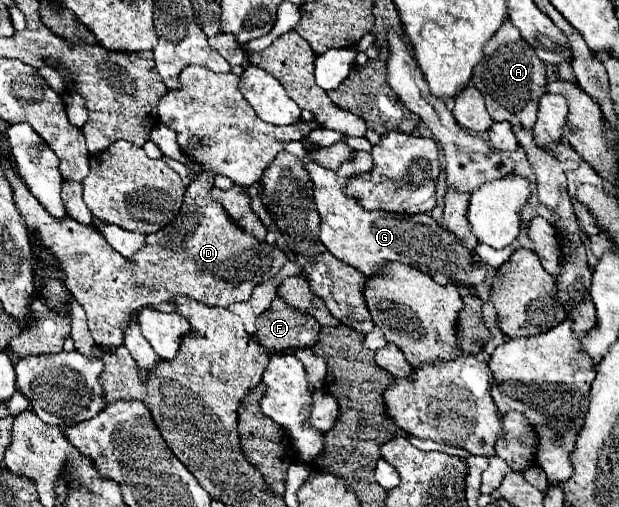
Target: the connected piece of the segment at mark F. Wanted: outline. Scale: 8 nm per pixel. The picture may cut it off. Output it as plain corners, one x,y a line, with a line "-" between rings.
276,298
276,300
272,300
272,306
266,312
262,312
262,316
258,316
258,320
256,320
256,342
266,352
282,352
282,350
290,350
290,348
292,350
310,348
316,344
318,330
320,330
320,324
312,316
302,314
300,310
294,310
284,300

